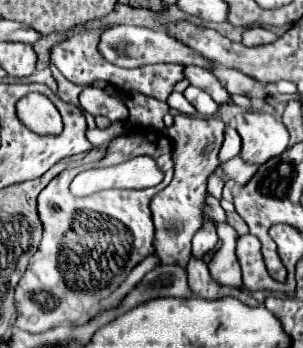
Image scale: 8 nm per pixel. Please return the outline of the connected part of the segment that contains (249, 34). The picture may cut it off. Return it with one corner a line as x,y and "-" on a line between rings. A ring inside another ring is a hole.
250,29
244,33
242,43
246,47
258,47
258,45
266,45
266,43
274,43
274,39
278,39
276,33
266,31
266,29

